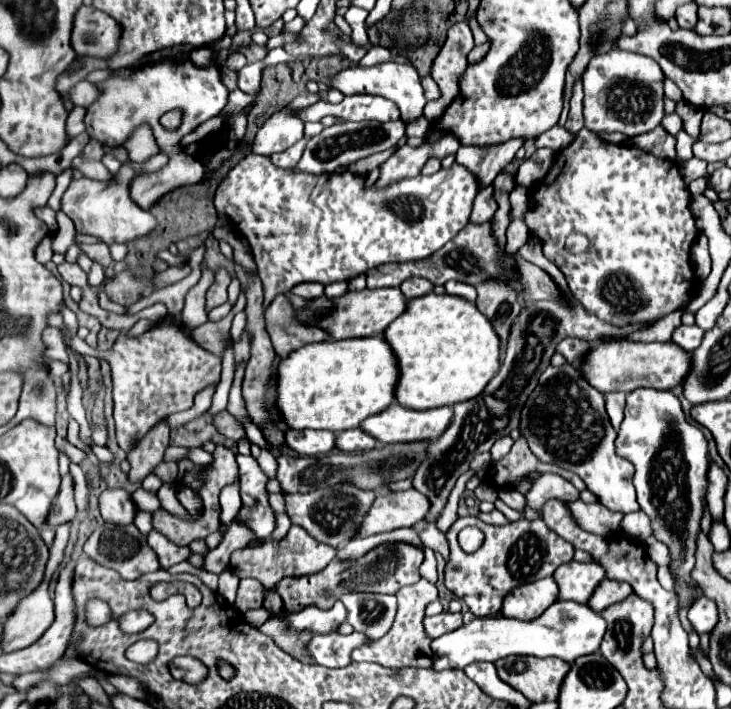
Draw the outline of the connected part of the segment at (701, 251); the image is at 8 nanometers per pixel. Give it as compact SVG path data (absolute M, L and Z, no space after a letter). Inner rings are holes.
M700 235L692 247L692 255L694 255L694 271L698 279L706 279L710 273L710 253L708 253L708 241L704 235Z

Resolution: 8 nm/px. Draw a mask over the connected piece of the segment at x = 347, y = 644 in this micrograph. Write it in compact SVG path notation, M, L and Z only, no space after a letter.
M356 631L352 635L314 635L306 643L306 651L312 663L340 669L350 663L350 653L362 645L362 641L366 641L366 637Z

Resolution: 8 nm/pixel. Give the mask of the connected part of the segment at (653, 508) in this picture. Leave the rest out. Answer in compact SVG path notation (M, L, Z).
M634 389L626 397L626 413L618 431L616 451L636 467L634 487L638 503L652 521L654 537L670 549L672 575L686 581L698 597L700 593L690 579L690 571L696 561L696 529L700 529L702 497L708 485L708 447L704 433L686 421L680 401L672 391Z

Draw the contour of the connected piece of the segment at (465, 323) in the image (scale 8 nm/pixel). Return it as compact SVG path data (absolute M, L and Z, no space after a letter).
M424 295L408 301L408 309L386 329L386 339L400 359L400 383L398 383L398 403L410 409L432 409L468 401L482 393L488 381L500 369L500 337L496 335L492 323L476 303L470 303L456 295Z

